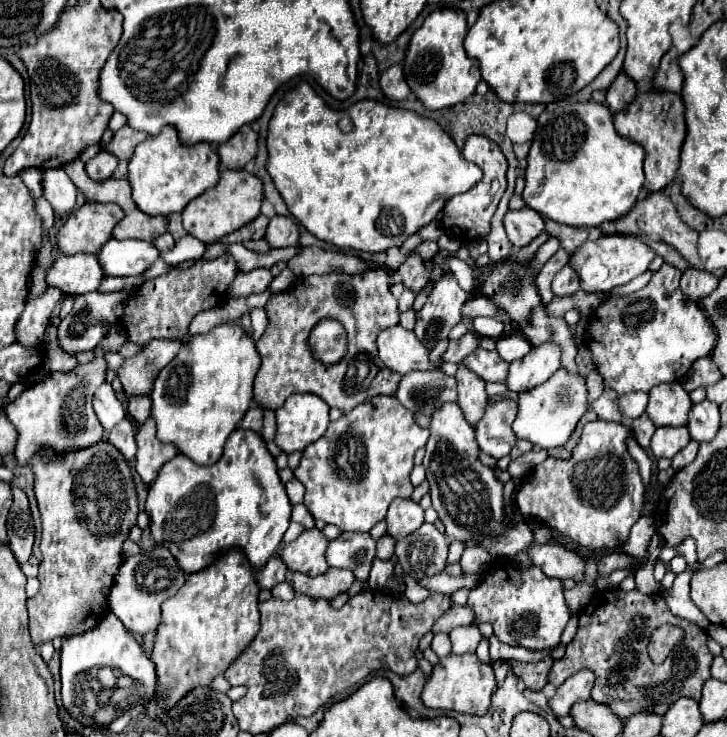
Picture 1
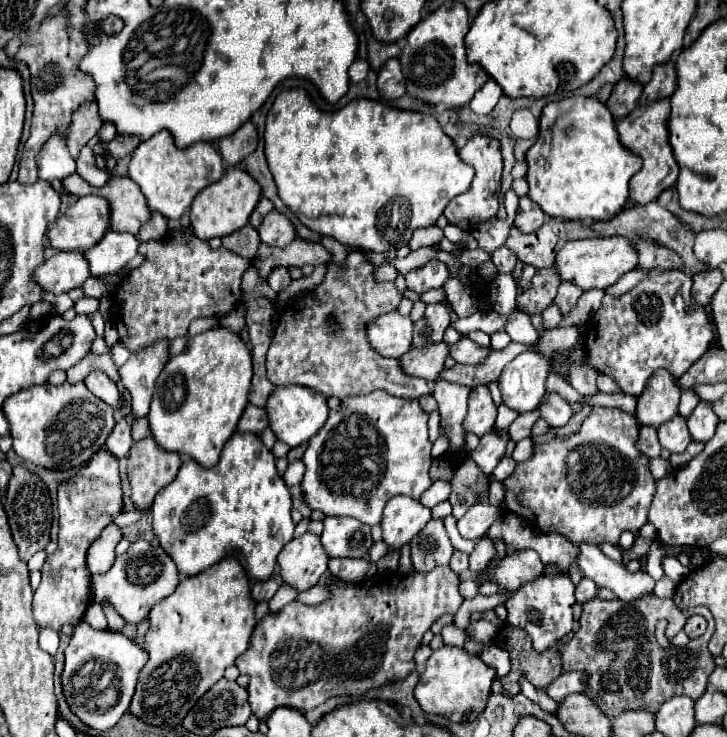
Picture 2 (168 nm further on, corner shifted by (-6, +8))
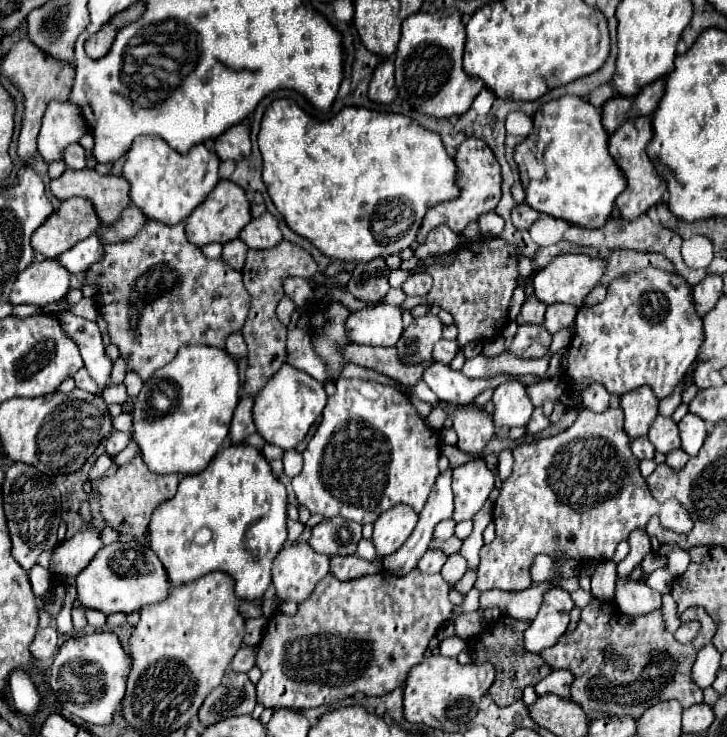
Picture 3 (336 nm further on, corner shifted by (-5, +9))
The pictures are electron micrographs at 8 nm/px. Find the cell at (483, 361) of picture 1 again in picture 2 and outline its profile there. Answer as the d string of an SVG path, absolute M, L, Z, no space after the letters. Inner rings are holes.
M462 336L454 346L450 346L450 356L460 362L460 364L478 364L484 362L490 356L492 348L482 348L476 342L472 342L470 338Z

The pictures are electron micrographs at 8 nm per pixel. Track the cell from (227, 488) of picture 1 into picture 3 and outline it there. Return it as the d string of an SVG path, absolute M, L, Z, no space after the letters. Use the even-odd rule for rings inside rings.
M231 445L223 451L219 451L215 455L215 459L209 463L209 467L197 475L187 475L185 479L181 479L179 483L179 489L177 489L177 495L167 503L161 503L153 515L151 515L151 523L149 523L149 535L151 535L151 549L157 553L157 557L163 561L163 567L167 571L167 577L169 577L169 583L171 585L183 585L183 583L189 583L189 581L195 581L211 571L223 571L227 573L229 577L233 577L235 581L235 595L239 599L247 599L247 601L255 601L257 597L263 597L265 591L269 589L271 585L271 563L273 559L277 557L277 553L281 551L283 543L287 541L287 529L285 529L285 521L287 521L287 493L285 493L285 485L273 477L271 473L271 467L267 463L267 459L263 457L261 451L257 451L255 447L251 445Z

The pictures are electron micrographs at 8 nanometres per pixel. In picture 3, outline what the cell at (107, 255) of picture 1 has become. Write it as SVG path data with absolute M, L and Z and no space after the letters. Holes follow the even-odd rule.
M91 235L83 241L79 241L73 249L65 251L63 255L57 257L59 265L69 269L69 273L73 275L81 275L85 273L95 261L99 261L103 255L103 243L99 241L97 235Z

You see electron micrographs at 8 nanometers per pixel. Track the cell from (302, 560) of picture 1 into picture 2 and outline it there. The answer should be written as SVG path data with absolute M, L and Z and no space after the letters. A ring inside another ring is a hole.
M306 532L288 542L288 546L278 554L280 578L296 590L308 590L328 570L328 560L320 536Z

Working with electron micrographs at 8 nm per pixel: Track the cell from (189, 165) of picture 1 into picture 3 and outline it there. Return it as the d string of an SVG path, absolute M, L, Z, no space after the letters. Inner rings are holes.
M137 137L125 159L123 177L131 185L131 203L137 205L147 219L161 221L165 225L177 225L185 221L219 181L219 157L205 145L195 145L189 153L181 155L165 145L165 141L159 137Z

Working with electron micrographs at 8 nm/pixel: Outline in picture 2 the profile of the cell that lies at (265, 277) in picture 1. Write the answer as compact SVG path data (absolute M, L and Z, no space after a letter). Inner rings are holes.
M278 266L278 268L274 268L272 272L270 272L270 278L268 278L268 284L270 284L270 288L274 290L274 292L280 292L280 290L284 290L288 284L290 284L290 274L288 274L288 270L286 268L282 268L282 266Z

